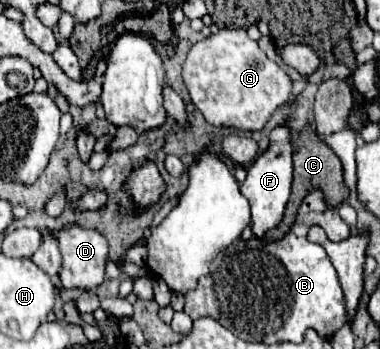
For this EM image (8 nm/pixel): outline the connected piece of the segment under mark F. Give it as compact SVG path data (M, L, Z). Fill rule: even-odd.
M279 125L269 135L269 147L253 161L253 165L247 169L247 179L241 185L241 193L247 197L251 205L253 215L253 235L265 237L265 233L279 225L285 205L289 201L291 193L291 179L293 179L293 163L291 163L291 129L285 125Z

